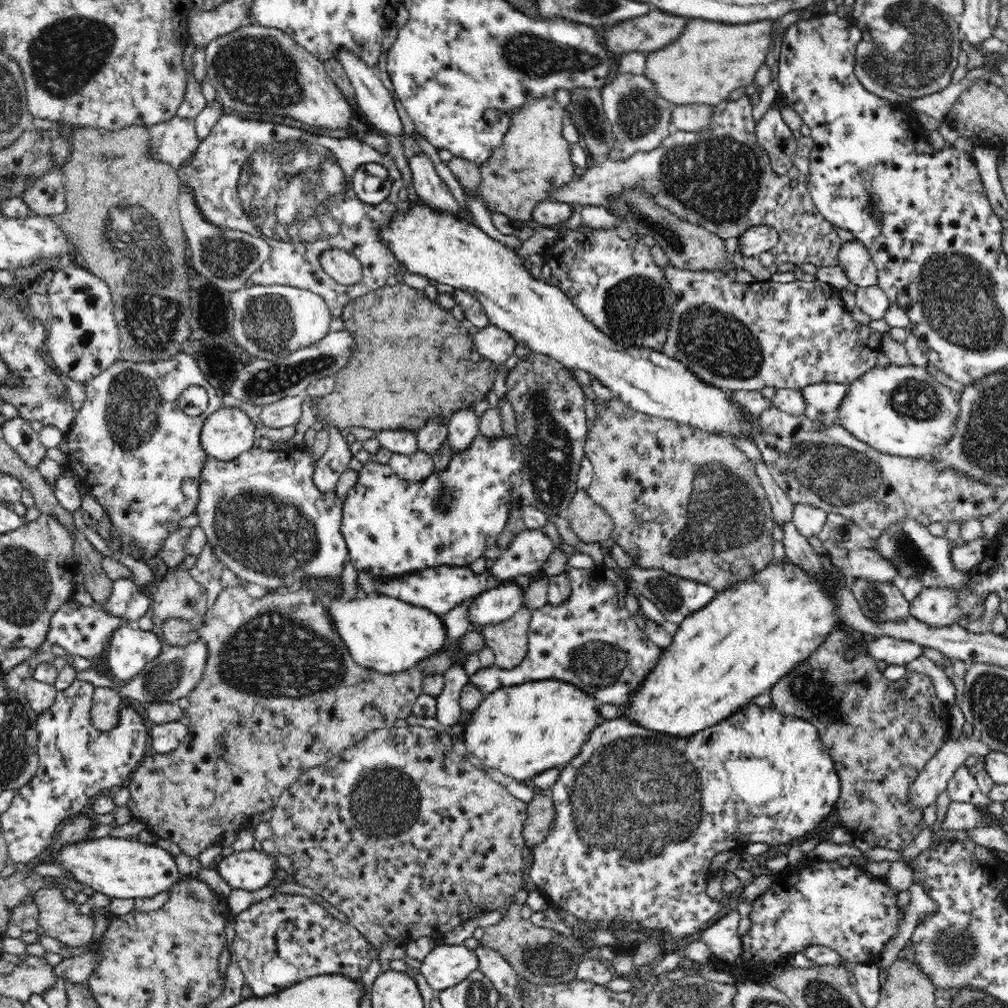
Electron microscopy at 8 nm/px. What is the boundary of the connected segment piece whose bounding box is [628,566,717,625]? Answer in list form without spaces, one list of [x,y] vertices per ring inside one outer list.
[[[634,566],[628,569],[636,581],[638,592],[653,602],[668,622],[679,625],[686,617],[700,611],[716,596],[717,591],[707,584],[700,584],[693,580],[681,579],[662,569],[645,569]]]

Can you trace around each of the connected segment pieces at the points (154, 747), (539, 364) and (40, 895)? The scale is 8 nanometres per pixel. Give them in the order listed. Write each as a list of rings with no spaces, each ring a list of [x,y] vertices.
[[[181,720],[154,724],[149,731],[150,752],[166,754],[176,750],[189,733],[188,727]]]
[[[533,352],[528,360],[515,360],[507,375],[508,401],[516,413],[517,434],[520,437],[523,454],[522,486],[520,486],[520,506],[532,506],[542,510],[546,518],[566,515],[571,498],[577,491],[577,478],[581,460],[585,457],[585,440],[588,434],[585,394],[578,383],[569,376],[569,370],[560,362]]]
[[[41,889],[33,898],[39,906],[41,936],[52,937],[66,944],[67,951],[91,942],[94,936],[94,919],[82,915],[78,905],[66,901],[61,890]]]

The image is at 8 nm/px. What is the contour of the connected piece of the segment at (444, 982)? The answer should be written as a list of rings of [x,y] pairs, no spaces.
[[[436,946],[422,960],[419,972],[432,990],[441,991],[458,984],[478,968],[476,954],[466,946]]]

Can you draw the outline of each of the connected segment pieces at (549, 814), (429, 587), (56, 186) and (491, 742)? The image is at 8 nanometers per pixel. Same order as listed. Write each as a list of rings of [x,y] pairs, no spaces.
[[[534,795],[528,805],[528,817],[522,830],[528,846],[540,845],[549,834],[555,820],[554,803],[547,795]]]
[[[439,566],[434,568],[427,568],[418,573],[412,573],[404,576],[394,576],[394,578],[381,578],[380,576],[373,576],[365,570],[358,570],[356,572],[356,580],[354,586],[358,592],[365,595],[386,595],[392,598],[403,600],[405,603],[419,606],[419,608],[426,608],[436,615],[445,615],[450,610],[458,607],[464,600],[468,598],[475,598],[482,592],[498,586],[502,582],[496,581],[490,571],[483,572],[476,575],[470,570],[470,567],[450,567]]]
[[[60,166],[34,180],[21,194],[30,214],[55,217],[66,210],[67,200]]]
[[[536,680],[518,686],[512,685],[485,695],[483,701],[473,710],[472,719],[464,723],[461,738],[474,758],[482,763],[483,768],[500,770],[502,774],[518,781],[533,779],[545,770],[561,769],[574,756],[580,754],[580,749],[590,733],[600,724],[598,719],[602,716],[599,708],[600,702],[589,692],[563,680]]]

